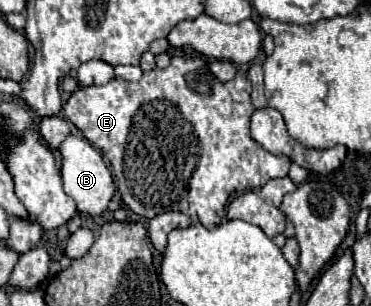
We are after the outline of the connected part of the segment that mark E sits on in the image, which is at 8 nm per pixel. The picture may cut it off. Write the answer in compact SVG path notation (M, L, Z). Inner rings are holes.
M173 56L171 66L145 72L139 82L113 78L105 86L77 88L65 104L65 116L111 164L125 208L143 218L175 210L189 214L207 228L215 228L225 216L229 196L261 188L271 178L283 178L291 166L287 156L275 156L251 140L249 118L255 112L249 98L251 91L247 72L238 71L233 80L219 82L203 58Z

